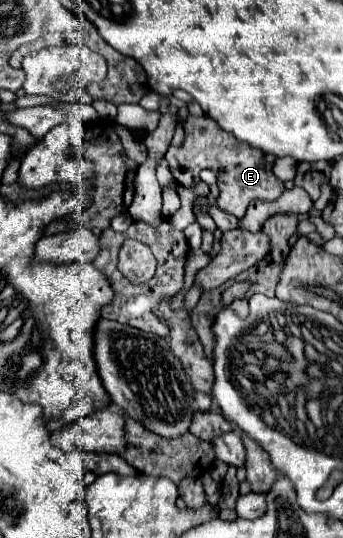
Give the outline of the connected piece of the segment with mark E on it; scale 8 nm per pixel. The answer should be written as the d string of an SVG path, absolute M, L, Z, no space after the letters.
M191 115L185 121L185 141L181 147L169 147L167 161L169 161L175 181L185 187L193 187L195 183L199 183L201 169L213 169L213 171L223 169L225 175L221 175L217 181L217 187L219 187L217 205L221 211L231 213L237 219L243 219L251 201L255 201L255 199L275 201L285 191L283 181L275 177L275 173L271 171L273 165L265 161L263 151L257 151L257 149L249 147L247 143L239 143L237 139L233 139L233 135L229 135L227 131L217 127L217 123L213 119L209 119L207 115L203 115L203 117Z

